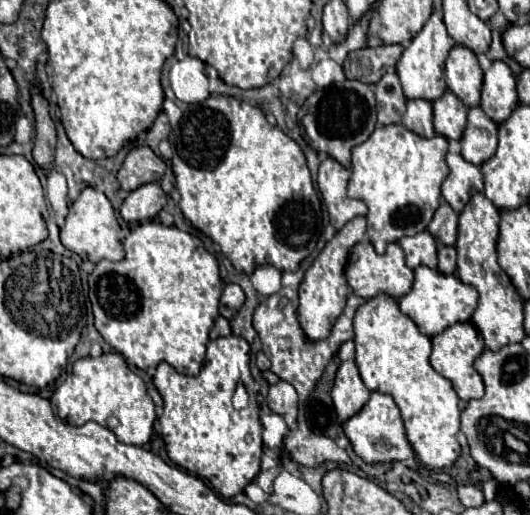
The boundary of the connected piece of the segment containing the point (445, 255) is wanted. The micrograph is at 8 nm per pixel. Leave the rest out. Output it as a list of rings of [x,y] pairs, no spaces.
[[[439,247],[439,271],[445,275],[453,275],[457,265],[455,265],[455,249],[453,247]]]

